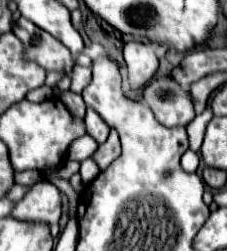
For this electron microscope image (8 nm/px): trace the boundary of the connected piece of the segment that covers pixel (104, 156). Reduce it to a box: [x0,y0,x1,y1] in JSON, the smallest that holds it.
[92,131,120,171]

